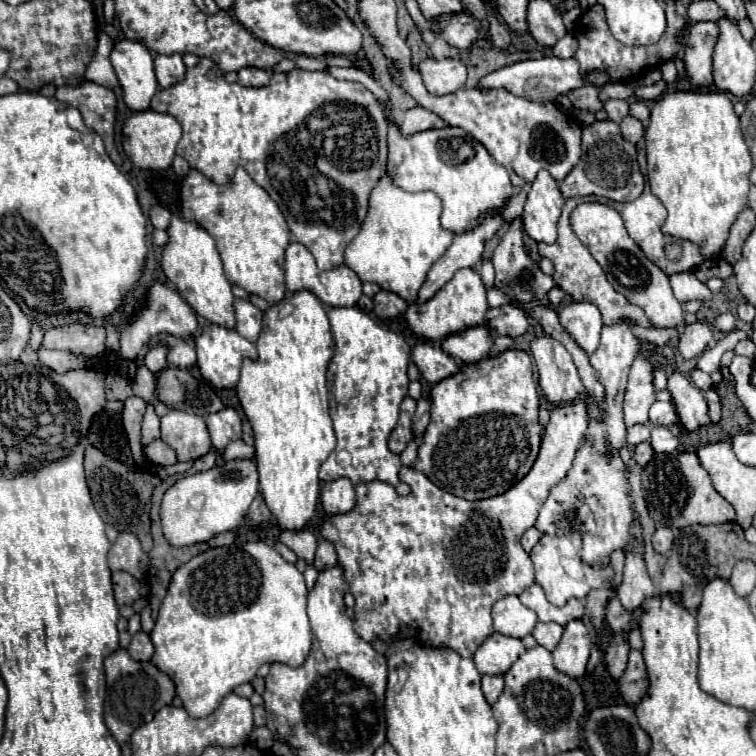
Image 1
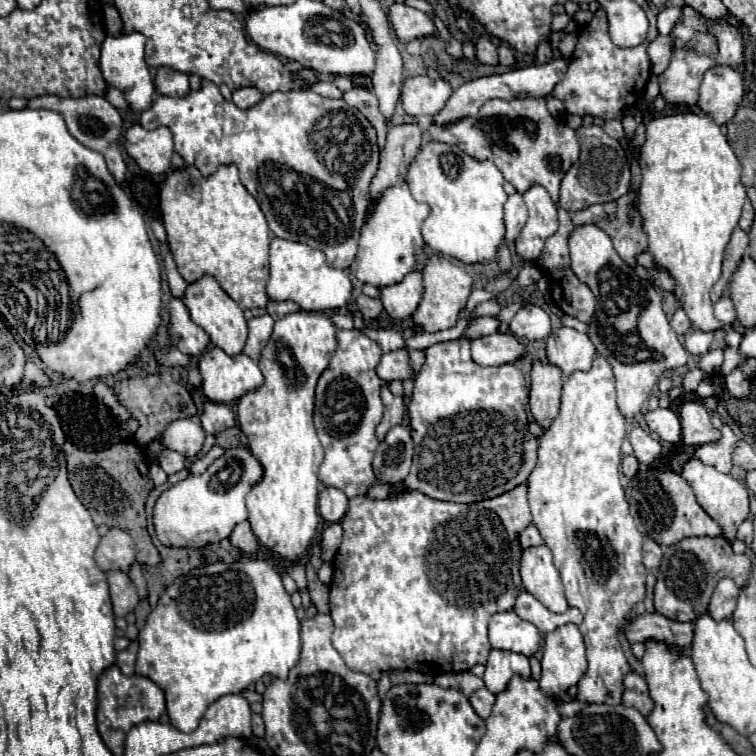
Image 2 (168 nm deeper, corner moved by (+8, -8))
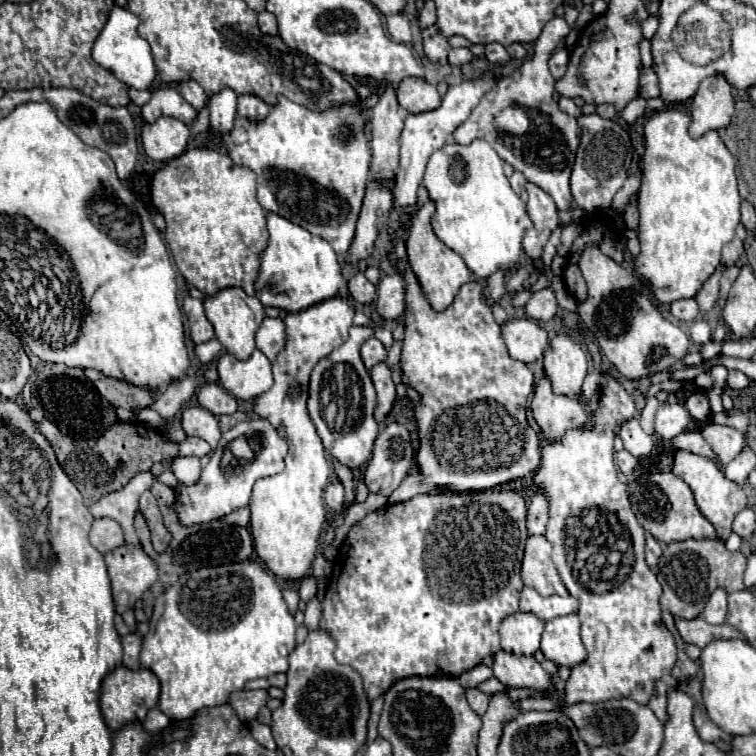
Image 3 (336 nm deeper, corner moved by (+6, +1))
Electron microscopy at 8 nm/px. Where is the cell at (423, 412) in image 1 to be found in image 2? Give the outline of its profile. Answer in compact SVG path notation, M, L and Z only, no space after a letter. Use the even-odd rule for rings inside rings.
M394 426L374 452L372 468L376 472L376 480L386 482L390 486L404 482L404 478L410 472L412 456L414 456L414 446L410 428Z

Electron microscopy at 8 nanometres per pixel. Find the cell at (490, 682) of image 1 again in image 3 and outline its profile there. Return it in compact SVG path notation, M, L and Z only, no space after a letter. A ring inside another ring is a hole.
M468 689L468 691L466 691L466 697L468 697L470 707L472 707L478 715L486 713L488 701L490 701L490 695L488 695L488 693L482 693L480 689Z

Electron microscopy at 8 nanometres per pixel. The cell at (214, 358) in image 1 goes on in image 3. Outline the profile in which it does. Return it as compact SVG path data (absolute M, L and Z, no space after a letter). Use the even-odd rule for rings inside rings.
M258 349L246 361L240 361L230 353L222 353L216 359L216 367L220 385L236 399L252 401L272 387L270 361Z

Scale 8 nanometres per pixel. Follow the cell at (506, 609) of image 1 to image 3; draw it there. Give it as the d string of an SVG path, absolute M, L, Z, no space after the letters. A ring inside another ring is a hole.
M512 613L500 621L500 645L516 655L534 655L540 647L542 619L534 613Z

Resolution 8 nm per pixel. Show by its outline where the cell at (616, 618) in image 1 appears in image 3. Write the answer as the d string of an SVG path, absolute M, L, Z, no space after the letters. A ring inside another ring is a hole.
M702 615L694 617L694 619L674 619L676 621L676 629L680 631L680 637L686 641L686 643L694 643L698 645L700 649L706 647L712 639L716 637L726 637L726 639L732 639L732 637L742 637L732 625L728 623L722 623L722 625L710 625L704 621Z

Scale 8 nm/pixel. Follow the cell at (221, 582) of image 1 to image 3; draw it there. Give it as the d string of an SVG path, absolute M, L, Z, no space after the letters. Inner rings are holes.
M246 559L240 563L230 563L230 565L218 565L218 567L202 567L190 573L180 575L178 583L174 583L172 587L168 587L154 603L154 611L150 617L150 631L144 635L142 641L142 653L140 653L140 661L142 667L148 667L150 671L154 671L154 675L160 679L162 685L162 693L160 693L160 701L158 701L158 709L162 713L166 713L170 717L170 721L180 723L180 721L188 721L198 709L202 707L214 707L214 705L224 705L228 695L232 691L240 691L244 687L244 683L248 679L258 679L258 677L270 677L274 673L284 673L288 671L288 655L292 653L292 649L296 647L296 621L294 615L290 613L284 597L282 597L282 587L278 583L278 579L274 577L274 573L270 573L266 569L266 565L262 561L254 561L254 559Z

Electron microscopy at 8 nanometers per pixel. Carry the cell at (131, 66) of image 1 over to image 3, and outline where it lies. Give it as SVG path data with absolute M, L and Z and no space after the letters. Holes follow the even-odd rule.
M114 7L110 17L108 17L108 23L104 25L98 39L92 45L92 59L98 65L102 65L104 69L112 71L128 87L150 89L150 85L156 77L156 67L154 67L154 61L152 61L148 41L138 35L138 23L140 21L134 13L130 13L128 9L122 9L122 7Z

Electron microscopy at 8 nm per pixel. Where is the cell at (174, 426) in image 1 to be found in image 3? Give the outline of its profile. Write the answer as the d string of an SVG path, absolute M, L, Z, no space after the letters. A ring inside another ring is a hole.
M188 407L182 411L182 429L188 437L200 437L216 449L220 441L220 427L218 417L206 411L204 407Z

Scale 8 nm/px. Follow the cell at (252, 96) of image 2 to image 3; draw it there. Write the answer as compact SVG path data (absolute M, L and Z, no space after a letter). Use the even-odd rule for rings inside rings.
M238 95L238 115L248 117L248 119L264 119L268 113L270 105L264 103L260 97L256 95Z

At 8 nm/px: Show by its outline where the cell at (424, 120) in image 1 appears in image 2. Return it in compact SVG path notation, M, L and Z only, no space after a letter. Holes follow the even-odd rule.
M416 124L392 126L388 130L386 146L380 152L380 166L370 182L370 204L382 196L382 190L402 184L406 172L422 148L422 130Z

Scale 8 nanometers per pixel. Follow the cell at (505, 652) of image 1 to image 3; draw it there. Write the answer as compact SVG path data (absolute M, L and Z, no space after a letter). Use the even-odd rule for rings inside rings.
M498 651L492 665L494 677L510 687L528 687L528 689L552 689L550 675L540 667L534 657L516 655L510 651Z

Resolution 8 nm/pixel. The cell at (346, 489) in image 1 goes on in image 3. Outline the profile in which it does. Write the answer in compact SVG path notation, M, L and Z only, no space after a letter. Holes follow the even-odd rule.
M332 479L324 489L324 501L332 511L340 511L344 507L344 487L338 479Z

